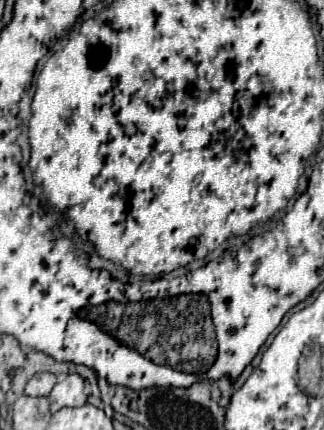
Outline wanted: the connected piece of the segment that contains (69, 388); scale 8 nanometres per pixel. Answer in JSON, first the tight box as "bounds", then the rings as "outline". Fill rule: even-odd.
{"bounds":[48,373,86,413],"outline":[[[76,373],[62,377],[52,393],[48,395],[50,401],[50,411],[56,413],[62,407],[80,407],[86,403],[86,393],[84,393],[84,379]]]}

